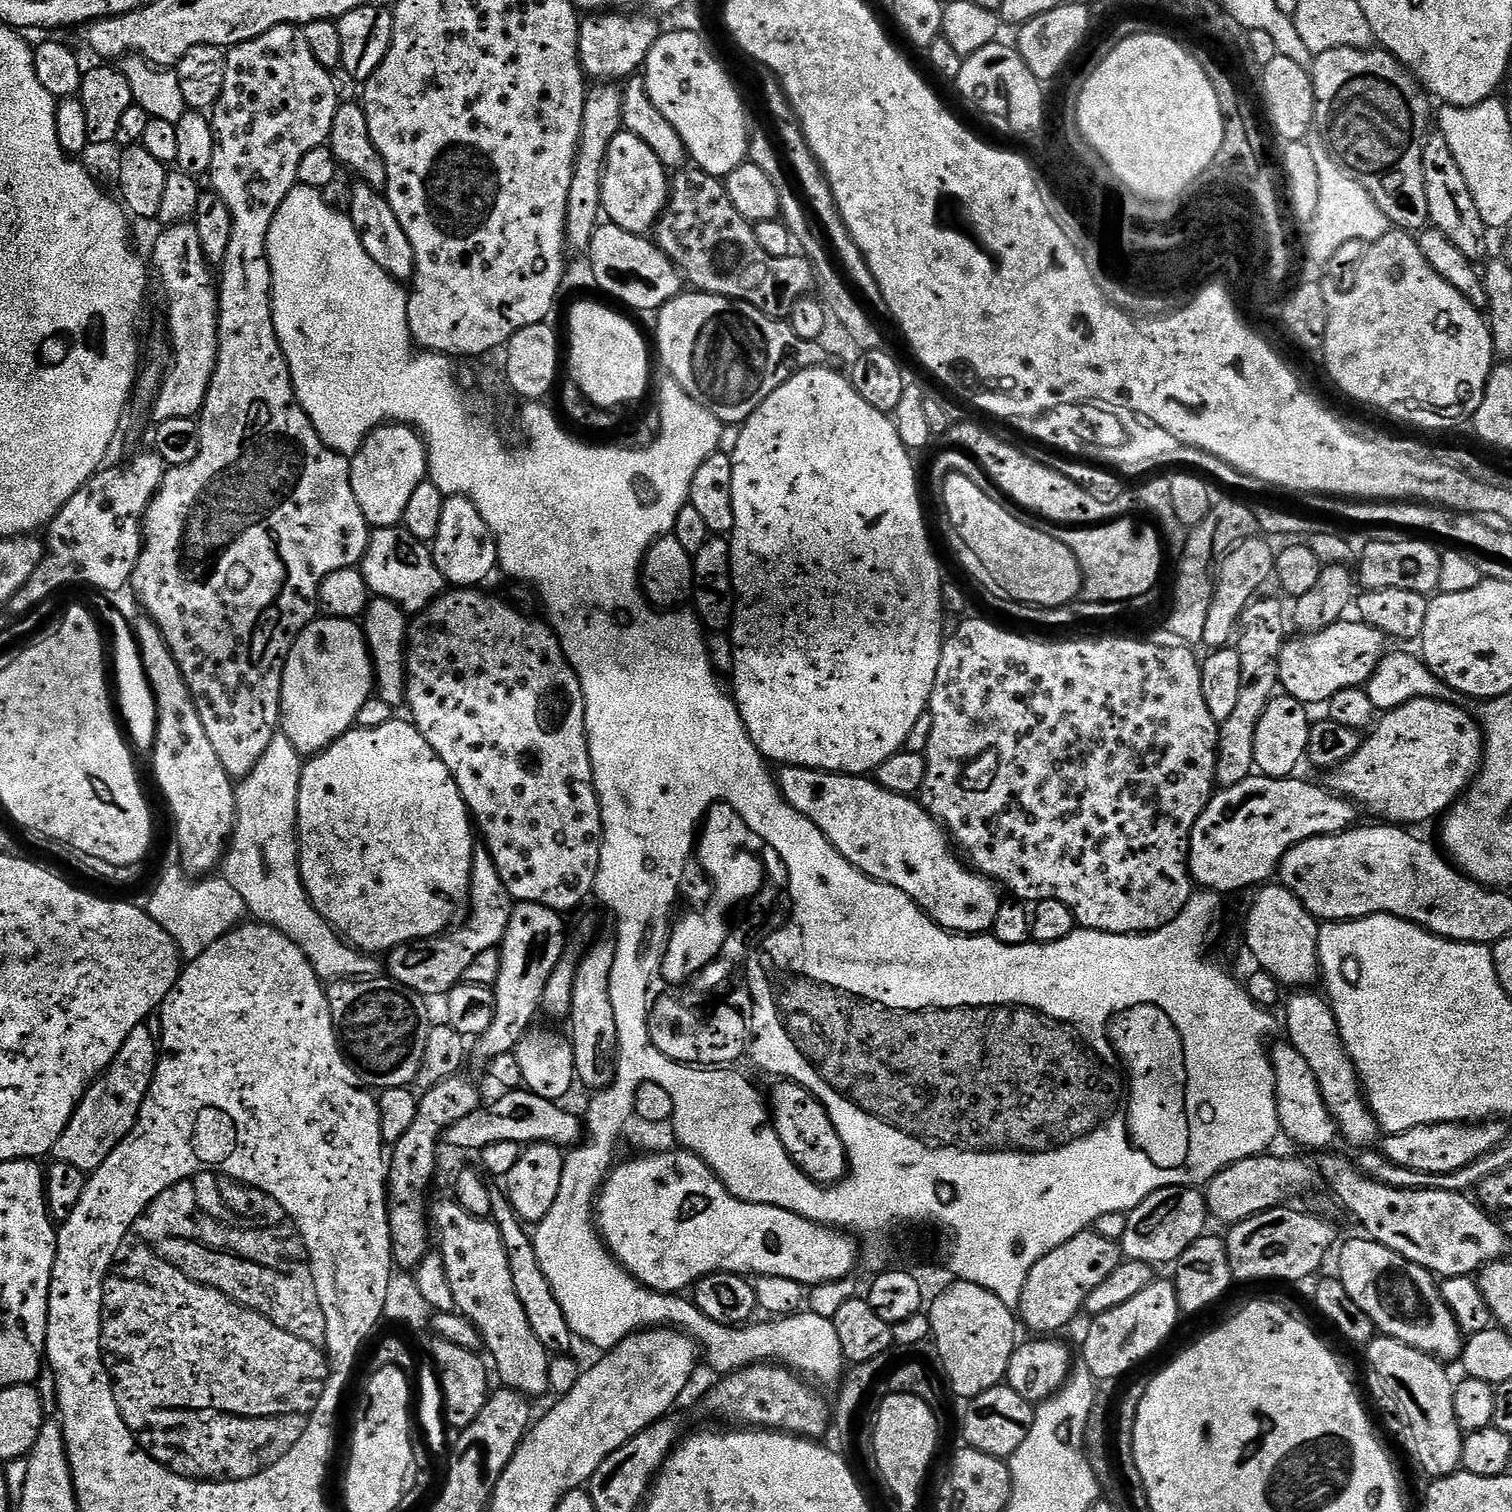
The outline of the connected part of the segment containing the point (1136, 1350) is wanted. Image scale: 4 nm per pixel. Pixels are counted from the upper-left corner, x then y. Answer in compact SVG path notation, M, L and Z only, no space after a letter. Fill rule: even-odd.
M1153 1279L1142 1294L1134 1294L1130 1302L1122 1302L1122 1306L1114 1306L1114 1310L1106 1310L1106 1314L1091 1321L1084 1336L1083 1367L1088 1368L1097 1381L1119 1381L1139 1360L1146 1359L1167 1342L1180 1319L1182 1313L1175 1283L1171 1279Z

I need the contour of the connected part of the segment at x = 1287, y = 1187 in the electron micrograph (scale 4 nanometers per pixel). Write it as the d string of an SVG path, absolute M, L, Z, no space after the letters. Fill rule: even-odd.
M1257 1154L1248 1156L1245 1160L1239 1160L1226 1168L1221 1168L1211 1180L1207 1181L1203 1189L1204 1202L1208 1207L1209 1217L1213 1221L1221 1220L1224 1226L1231 1226L1250 1218L1254 1214L1262 1214L1270 1211L1271 1208L1281 1207L1285 1203L1287 1196L1296 1196L1299 1192L1304 1192L1312 1183L1317 1183L1318 1176L1308 1164L1303 1164L1300 1160L1287 1160L1284 1156L1272 1156L1273 1154Z

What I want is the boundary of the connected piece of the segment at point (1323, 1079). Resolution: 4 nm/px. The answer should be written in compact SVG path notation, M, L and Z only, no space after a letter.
M1312 990L1293 991L1296 993L1289 1000L1287 997L1283 1001L1282 1009L1284 1008L1284 1016L1288 1019L1287 1039L1296 1047L1298 1054L1302 1054L1306 1062L1310 1062L1310 1070L1314 1070L1322 1098L1330 1114L1336 1119L1339 1135L1343 1139L1345 1136L1352 1144L1375 1145L1378 1140L1376 1117L1366 1107L1358 1091L1356 1067L1352 1064L1352 1057L1344 1049L1331 1003L1321 993L1320 997L1318 993L1308 991Z

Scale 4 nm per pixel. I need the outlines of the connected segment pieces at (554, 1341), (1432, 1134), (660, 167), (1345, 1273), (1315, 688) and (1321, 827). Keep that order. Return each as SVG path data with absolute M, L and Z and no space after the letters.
M499 1190L493 1191L491 1196L492 1220L499 1226L503 1245L506 1246L507 1261L510 1262L510 1272L513 1275L514 1290L521 1299L522 1308L529 1319L530 1328L542 1342L545 1349L552 1354L566 1354L571 1348L572 1331L562 1314L558 1300L554 1298L541 1267L538 1266L537 1255L534 1254L531 1235L525 1230L520 1218L510 1206L507 1195Z
M1488 1118L1483 1122L1437 1123L1413 1128L1405 1127L1402 1132L1385 1135L1388 1137L1385 1140L1383 1137L1379 1141L1378 1148L1390 1162L1406 1170L1418 1170L1422 1174L1431 1176L1450 1174L1462 1170L1462 1166L1470 1166L1470 1162L1494 1151L1510 1132L1510 1128L1507 1128L1503 1122L1505 1121L1500 1118Z
M622 130L614 142L610 142L606 162L602 178L603 215L627 232L651 233L669 201L670 176L664 164L658 162L658 154L654 154L638 134Z
M1359 1238L1352 1240L1349 1244L1341 1243L1340 1250L1340 1272L1338 1278L1342 1286L1346 1286L1346 1294L1366 1310L1370 1322L1376 1327L1377 1333L1389 1336L1414 1350L1422 1350L1428 1356L1434 1356L1441 1362L1449 1362L1461 1355L1462 1333L1455 1315L1451 1312L1441 1292L1441 1285L1433 1273L1427 1272L1422 1266L1402 1258L1394 1250L1382 1246L1377 1240Z
M1341 619L1340 623L1332 624L1321 632L1297 635L1295 637L1297 640L1289 639L1285 643L1284 649L1280 651L1279 687L1287 695L1295 698L1299 704L1305 706L1327 705L1328 701L1334 698L1334 694L1351 688L1364 688L1377 675L1376 667L1384 660L1386 637L1377 628L1371 628L1369 624L1348 619Z
M1245 775L1244 780L1237 784L1221 787L1213 795L1206 810L1202 810L1198 822L1194 822L1188 847L1188 875L1201 889L1225 894L1224 892L1240 892L1243 888L1263 886L1277 875L1280 859L1293 846L1315 836L1333 836L1336 832L1345 832L1357 823L1357 805L1336 795L1327 787L1319 788L1308 780L1296 780L1297 778L1252 775Z

